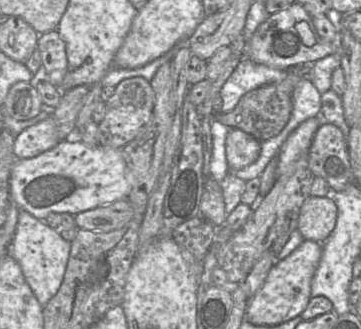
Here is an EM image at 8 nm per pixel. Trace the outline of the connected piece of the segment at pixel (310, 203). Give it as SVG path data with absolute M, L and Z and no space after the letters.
M308 196L300 207L297 230L304 240L323 243L337 221L337 207L332 196Z

